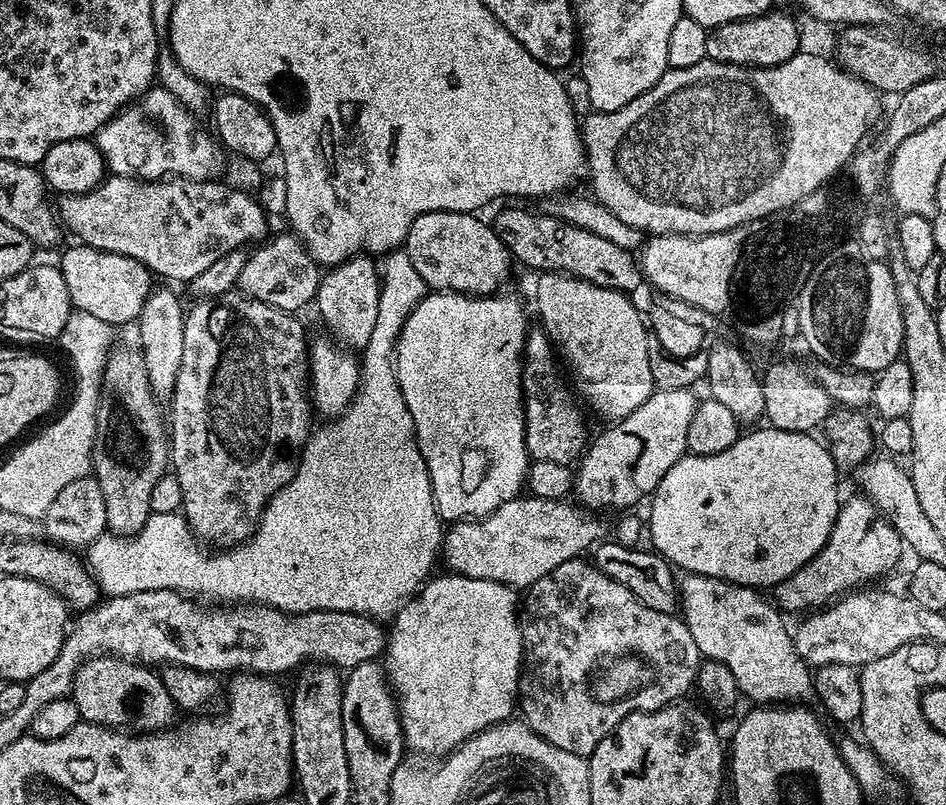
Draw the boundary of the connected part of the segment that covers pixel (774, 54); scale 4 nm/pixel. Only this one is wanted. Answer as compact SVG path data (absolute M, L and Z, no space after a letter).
M773 10L763 12L761 16L751 16L745 20L735 20L733 24L723 24L711 29L706 38L706 54L709 60L726 62L727 64L746 64L758 68L769 68L790 58L794 58L797 52L801 51L800 28L796 25L796 20L792 16L787 16L784 10Z

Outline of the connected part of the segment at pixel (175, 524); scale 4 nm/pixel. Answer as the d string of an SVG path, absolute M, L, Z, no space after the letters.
M403 250L387 253L379 265L380 273L380 293L378 294L378 319L374 322L374 330L370 334L370 342L362 350L362 365L360 386L356 389L356 395L349 402L348 407L335 417L325 428L317 427L309 435L307 442L304 443L304 450L300 453L299 461L296 465L294 478L274 498L270 500L264 513L260 516L260 523L256 526L256 531L252 537L245 540L243 544L237 544L231 548L213 551L211 556L208 551L202 547L201 541L192 535L192 528L183 515L171 512L170 514L158 514L153 512L148 520L138 530L138 534L129 536L114 536L105 534L98 537L93 544L89 544L86 549L86 563L88 571L100 586L101 593L105 597L125 596L126 594L138 594L142 590L174 590L183 592L186 596L193 598L204 598L200 596L209 596L212 602L255 602L266 604L269 608L280 608L289 614L299 614L301 612L314 612L321 608L342 608L345 610L376 610L384 604L384 600L393 606L407 604L421 588L426 581L433 575L432 567L438 564L438 553L441 551L444 543L445 529L442 527L442 521L432 493L432 483L426 462L420 453L420 447L416 441L416 431L414 422L410 418L410 410L402 398L402 390L398 386L396 377L396 343L402 334L402 326L406 326L406 318L414 310L414 306L429 291L428 284L422 282L422 274L418 274L418 269L414 267L414 262L410 262L410 254Z

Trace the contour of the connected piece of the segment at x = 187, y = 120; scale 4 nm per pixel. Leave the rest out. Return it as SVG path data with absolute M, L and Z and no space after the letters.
M153 86L111 116L96 133L94 143L104 156L107 171L117 176L137 176L140 180L215 180L220 171L225 171L225 153L213 133L208 133L195 118L174 94Z

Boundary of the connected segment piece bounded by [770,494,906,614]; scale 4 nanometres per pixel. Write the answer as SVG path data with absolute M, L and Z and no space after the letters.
M863 494L855 495L841 503L826 546L818 550L809 564L771 589L771 599L781 613L823 609L837 598L867 585L864 584L867 580L878 579L899 562L900 555L905 555L906 545L898 530L880 513L876 503Z

